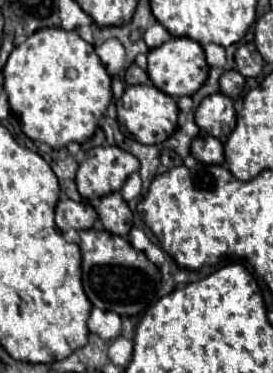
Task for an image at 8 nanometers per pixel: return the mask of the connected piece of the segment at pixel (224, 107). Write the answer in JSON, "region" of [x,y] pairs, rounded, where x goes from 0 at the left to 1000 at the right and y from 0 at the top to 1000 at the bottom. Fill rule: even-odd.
{"region":[[[813,247],[755,257],[718,295],[718,332],[791,370],[813,365],[813,338],[857,343],[864,300],[857,300],[850,263],[835,263]]]}

